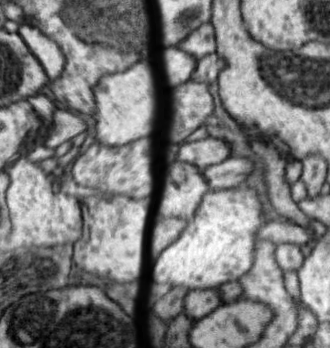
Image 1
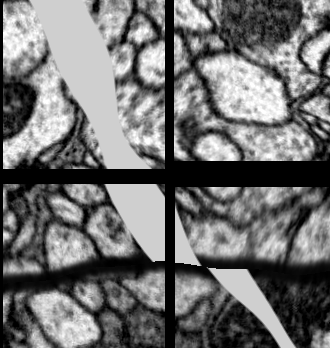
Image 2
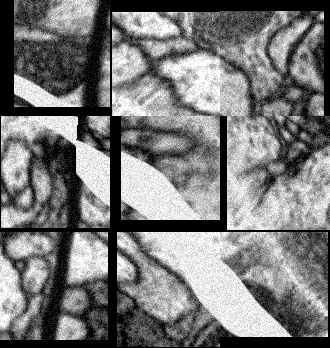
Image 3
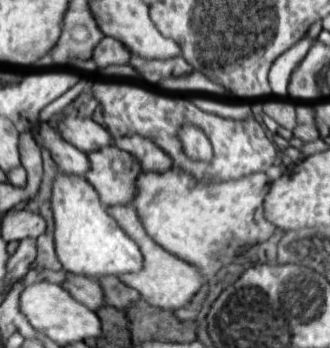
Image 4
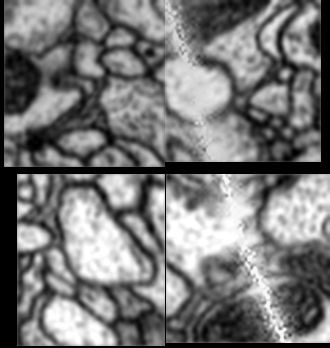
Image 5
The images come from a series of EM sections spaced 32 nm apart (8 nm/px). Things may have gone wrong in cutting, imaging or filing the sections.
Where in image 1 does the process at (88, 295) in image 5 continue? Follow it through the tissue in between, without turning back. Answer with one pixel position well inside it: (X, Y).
(197, 304)

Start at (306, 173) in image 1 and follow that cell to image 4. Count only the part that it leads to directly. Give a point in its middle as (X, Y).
(3, 142)

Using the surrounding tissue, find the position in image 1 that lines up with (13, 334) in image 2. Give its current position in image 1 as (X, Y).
(295, 342)

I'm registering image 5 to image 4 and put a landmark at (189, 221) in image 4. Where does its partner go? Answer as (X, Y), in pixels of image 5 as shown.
(192, 233)

